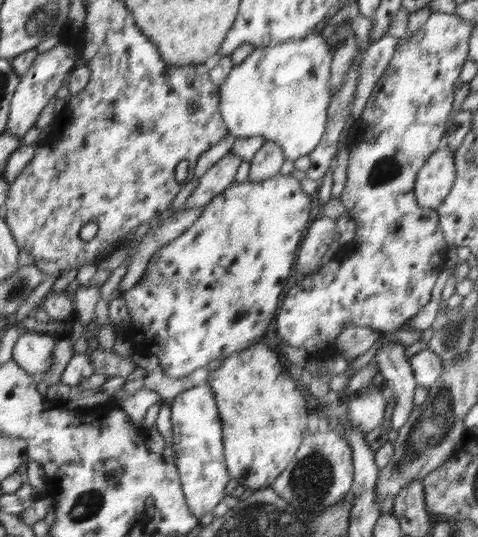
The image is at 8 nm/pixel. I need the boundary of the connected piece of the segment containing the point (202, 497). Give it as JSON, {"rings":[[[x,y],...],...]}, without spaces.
{"rings":[[[206,384],[191,387],[171,402],[172,448],[174,467],[181,481],[186,505],[197,519],[210,513],[226,497],[225,487],[231,481],[223,452],[223,429],[217,401],[212,388]]]}

